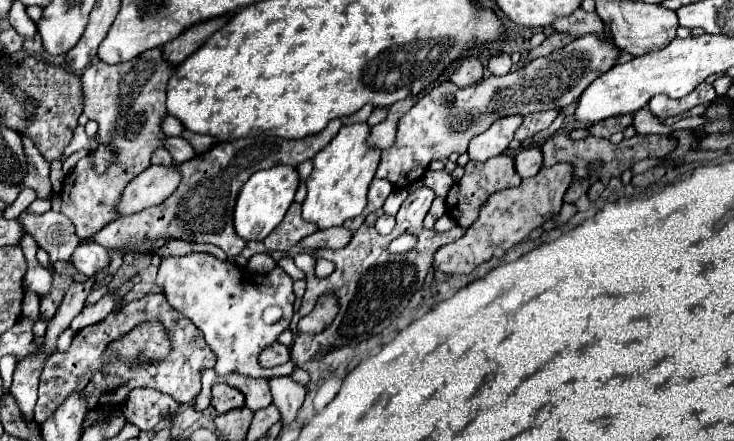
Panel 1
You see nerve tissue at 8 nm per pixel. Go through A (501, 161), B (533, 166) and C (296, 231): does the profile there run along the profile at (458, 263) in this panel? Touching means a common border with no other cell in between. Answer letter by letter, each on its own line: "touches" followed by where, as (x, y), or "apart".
A: touches (491, 196)
B: touches (533, 175)
C: apart

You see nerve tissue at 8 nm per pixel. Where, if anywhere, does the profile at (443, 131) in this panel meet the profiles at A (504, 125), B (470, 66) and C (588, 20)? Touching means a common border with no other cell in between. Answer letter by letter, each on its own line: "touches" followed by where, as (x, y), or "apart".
A: touches (489, 127)
B: touches (465, 86)
C: touches (589, 33)

